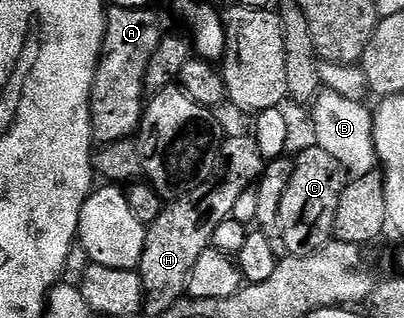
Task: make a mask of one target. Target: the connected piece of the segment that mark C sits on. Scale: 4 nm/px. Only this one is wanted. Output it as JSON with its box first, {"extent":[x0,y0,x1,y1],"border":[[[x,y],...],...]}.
{"extent":[276,144,348,257],"border":[[[317,144],[297,153],[293,164],[294,170],[280,201],[276,233],[289,256],[303,257],[320,251],[320,247],[334,237],[336,207],[340,207],[340,195],[346,189],[348,175],[340,163]]]}

